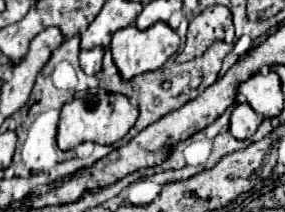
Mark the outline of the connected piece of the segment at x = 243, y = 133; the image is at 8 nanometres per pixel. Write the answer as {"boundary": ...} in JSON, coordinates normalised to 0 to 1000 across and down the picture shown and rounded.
{"boundary":[[[842,486],[828,495],[807,552],[807,627],[814,646],[856,665],[898,627],[912,580],[919,580],[919,542],[891,533],[891,514],[877,514],[870,486]]]}

